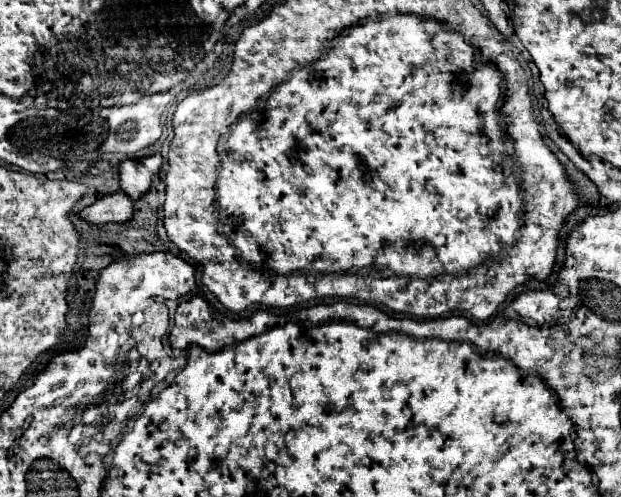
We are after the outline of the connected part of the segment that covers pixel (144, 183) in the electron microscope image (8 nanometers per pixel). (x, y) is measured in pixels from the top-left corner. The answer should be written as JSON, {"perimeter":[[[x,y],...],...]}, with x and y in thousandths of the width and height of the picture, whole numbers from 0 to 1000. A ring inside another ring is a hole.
{"perimeter":[[[258,310],[193,326],[193,382],[203,386],[213,402],[222,402],[242,378],[258,334],[261,334]]]}

